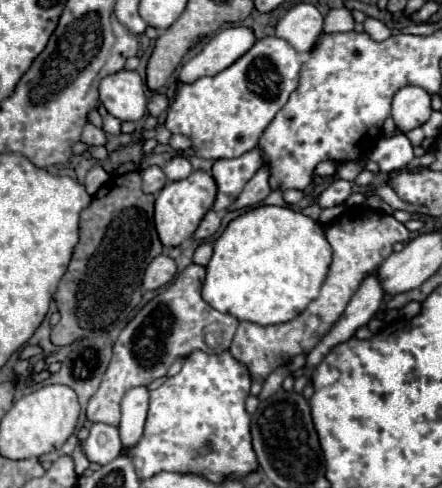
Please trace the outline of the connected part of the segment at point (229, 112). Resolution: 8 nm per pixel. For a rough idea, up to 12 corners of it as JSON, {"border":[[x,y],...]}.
{"border":[[257,40],[183,84],[165,128],[235,158],[299,86],[303,54]]}

